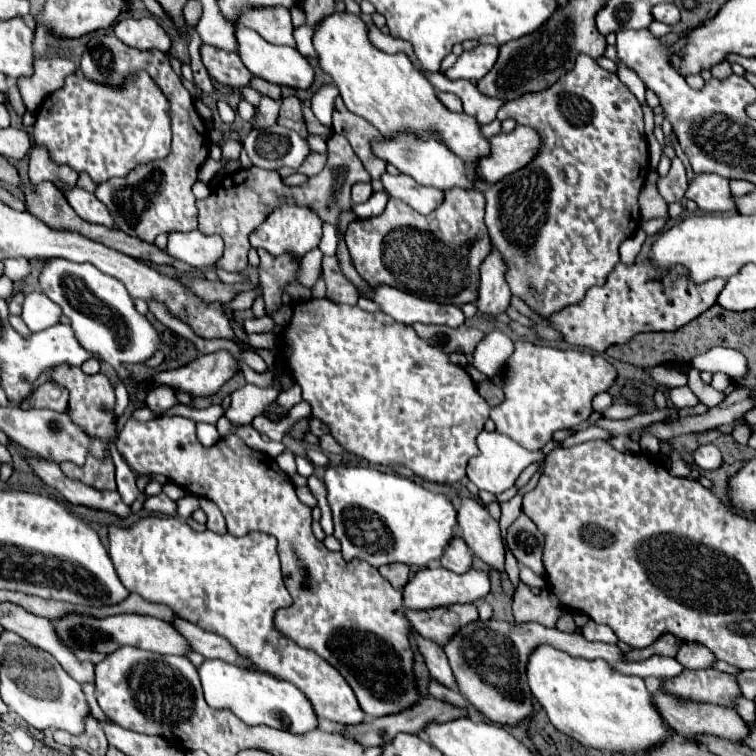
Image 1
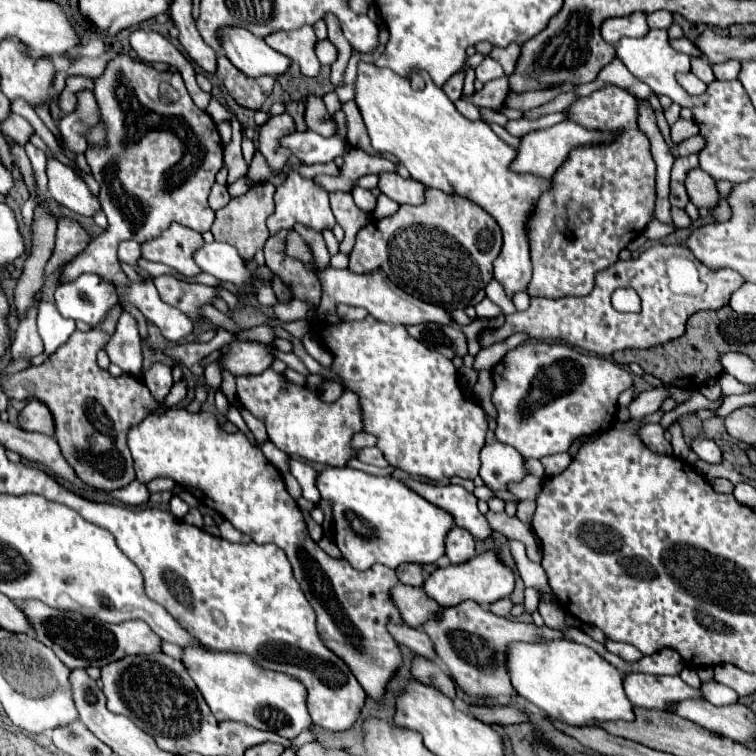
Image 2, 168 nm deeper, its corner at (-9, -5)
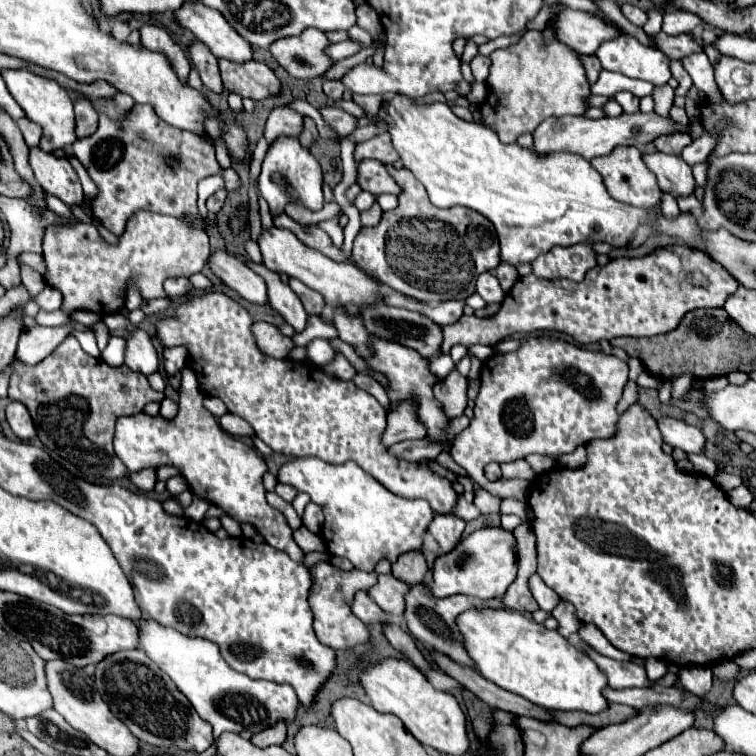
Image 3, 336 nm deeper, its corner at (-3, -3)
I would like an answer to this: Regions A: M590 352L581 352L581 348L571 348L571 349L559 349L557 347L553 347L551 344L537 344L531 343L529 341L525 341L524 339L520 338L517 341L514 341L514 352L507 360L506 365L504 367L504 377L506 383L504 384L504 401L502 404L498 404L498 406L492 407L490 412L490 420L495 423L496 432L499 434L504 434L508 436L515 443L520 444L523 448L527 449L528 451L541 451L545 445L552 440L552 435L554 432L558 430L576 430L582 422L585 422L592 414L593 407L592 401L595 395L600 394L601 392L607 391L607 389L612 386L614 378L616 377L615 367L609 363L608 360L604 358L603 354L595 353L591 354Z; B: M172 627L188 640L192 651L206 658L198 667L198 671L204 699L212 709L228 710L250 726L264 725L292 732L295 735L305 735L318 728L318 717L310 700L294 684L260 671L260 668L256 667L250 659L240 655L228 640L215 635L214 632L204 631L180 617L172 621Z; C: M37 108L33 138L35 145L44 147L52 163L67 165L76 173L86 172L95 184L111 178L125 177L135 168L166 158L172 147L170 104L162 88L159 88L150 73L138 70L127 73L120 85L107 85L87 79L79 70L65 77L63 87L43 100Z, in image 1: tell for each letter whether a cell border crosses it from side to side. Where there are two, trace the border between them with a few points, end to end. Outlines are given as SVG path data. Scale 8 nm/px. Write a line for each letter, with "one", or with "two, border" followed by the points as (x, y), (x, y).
A: one
B: two, border (206, 659), (226, 660), (229, 663), (259, 671)
C: one

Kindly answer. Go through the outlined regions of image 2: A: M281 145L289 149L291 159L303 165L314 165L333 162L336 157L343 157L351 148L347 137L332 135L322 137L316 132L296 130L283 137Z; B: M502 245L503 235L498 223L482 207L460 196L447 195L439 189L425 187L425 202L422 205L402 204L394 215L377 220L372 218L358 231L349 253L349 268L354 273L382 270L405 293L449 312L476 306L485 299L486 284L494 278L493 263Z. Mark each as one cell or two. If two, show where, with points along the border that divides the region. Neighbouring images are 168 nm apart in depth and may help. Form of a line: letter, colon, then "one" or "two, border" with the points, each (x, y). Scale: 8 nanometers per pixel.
A: one
B: one

